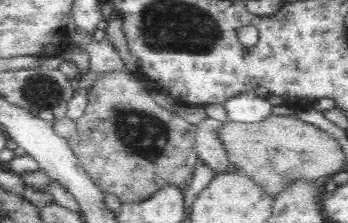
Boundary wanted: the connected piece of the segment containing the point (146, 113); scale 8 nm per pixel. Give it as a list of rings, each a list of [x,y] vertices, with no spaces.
[[[127,68],[103,73],[90,87],[84,114],[75,121],[76,134],[67,142],[80,166],[105,195],[116,195],[123,204],[136,204],[148,200],[168,182],[181,188],[190,184],[198,160],[194,125],[184,121],[181,113],[173,113],[155,103]]]

